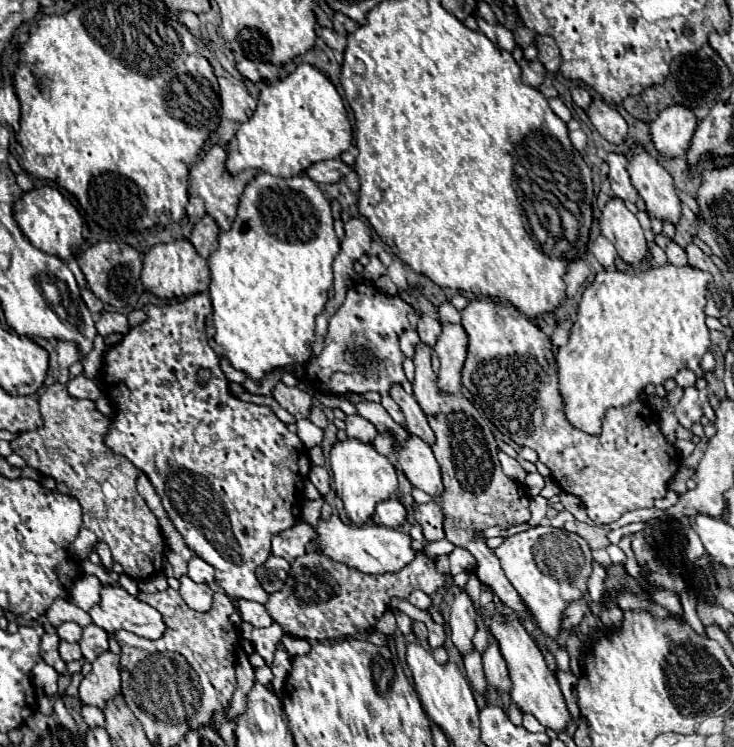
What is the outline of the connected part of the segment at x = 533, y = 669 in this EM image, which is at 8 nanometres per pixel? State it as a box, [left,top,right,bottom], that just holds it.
[489,613,571,731]

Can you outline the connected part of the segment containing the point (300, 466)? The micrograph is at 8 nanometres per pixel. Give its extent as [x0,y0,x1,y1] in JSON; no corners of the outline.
[99,293,311,603]

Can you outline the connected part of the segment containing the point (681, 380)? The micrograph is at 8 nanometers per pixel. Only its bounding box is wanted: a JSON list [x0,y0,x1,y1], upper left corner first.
[675,371,697,389]

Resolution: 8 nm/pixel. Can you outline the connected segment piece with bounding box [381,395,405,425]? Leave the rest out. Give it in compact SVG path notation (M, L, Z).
M383 395L383 399L381 399L381 405L385 407L385 411L393 417L393 421L397 421L399 425L403 425L405 423L405 417L403 417L403 413L401 413L401 409L399 409L399 405L389 397L389 395Z

